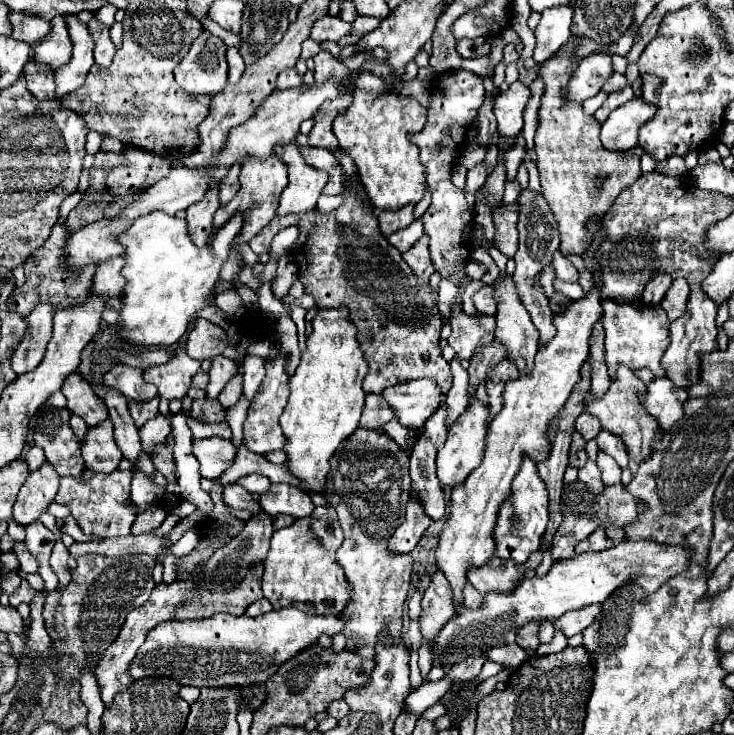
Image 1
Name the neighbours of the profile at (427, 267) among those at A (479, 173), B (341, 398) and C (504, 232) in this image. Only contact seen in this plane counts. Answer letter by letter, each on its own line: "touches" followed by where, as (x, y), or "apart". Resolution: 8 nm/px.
A: apart
B: apart
C: apart

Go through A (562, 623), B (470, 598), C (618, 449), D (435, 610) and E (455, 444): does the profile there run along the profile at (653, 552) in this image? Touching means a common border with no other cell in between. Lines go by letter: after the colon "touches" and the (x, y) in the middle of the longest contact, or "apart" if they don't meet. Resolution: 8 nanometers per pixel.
A: touches (578, 609)
B: touches (476, 607)
C: apart
D: touches (444, 625)
E: apart

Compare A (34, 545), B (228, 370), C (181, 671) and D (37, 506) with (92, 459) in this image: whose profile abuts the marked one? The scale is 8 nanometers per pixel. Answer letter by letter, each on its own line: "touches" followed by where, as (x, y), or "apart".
A: apart
B: apart
C: apart
D: apart

